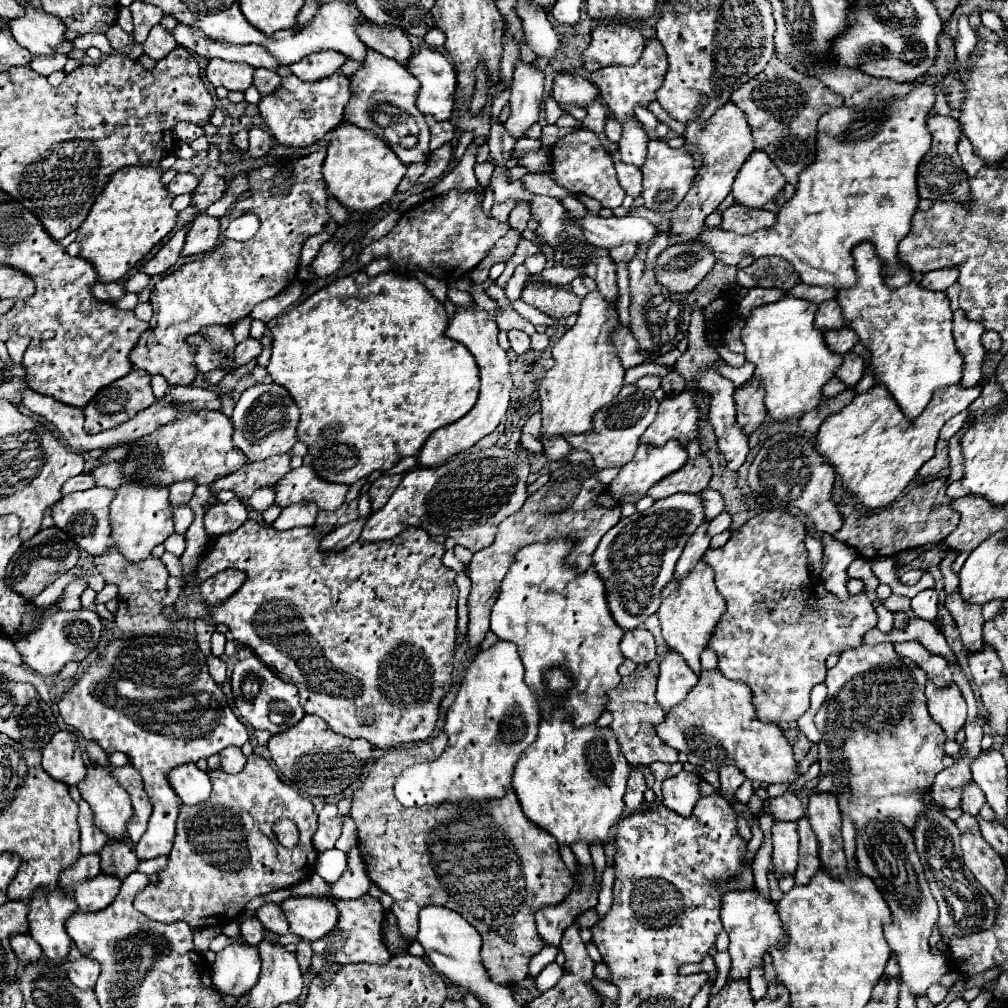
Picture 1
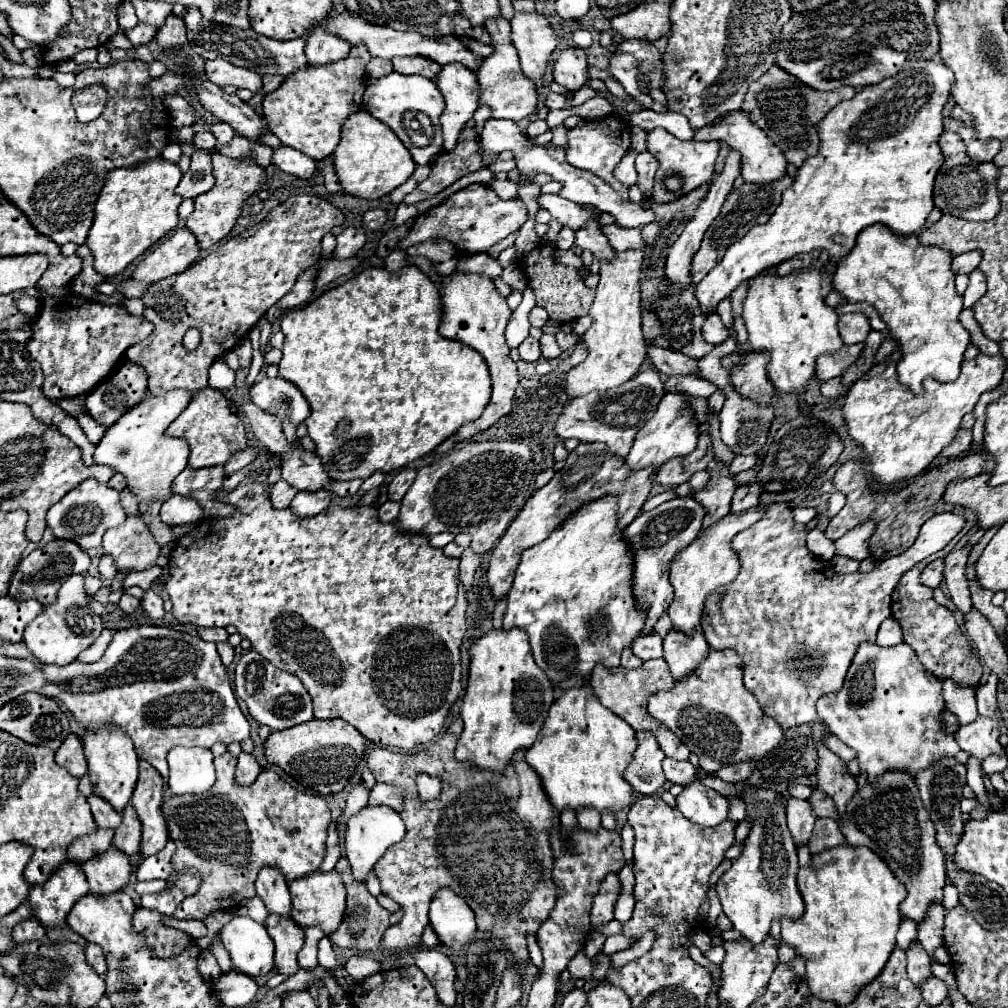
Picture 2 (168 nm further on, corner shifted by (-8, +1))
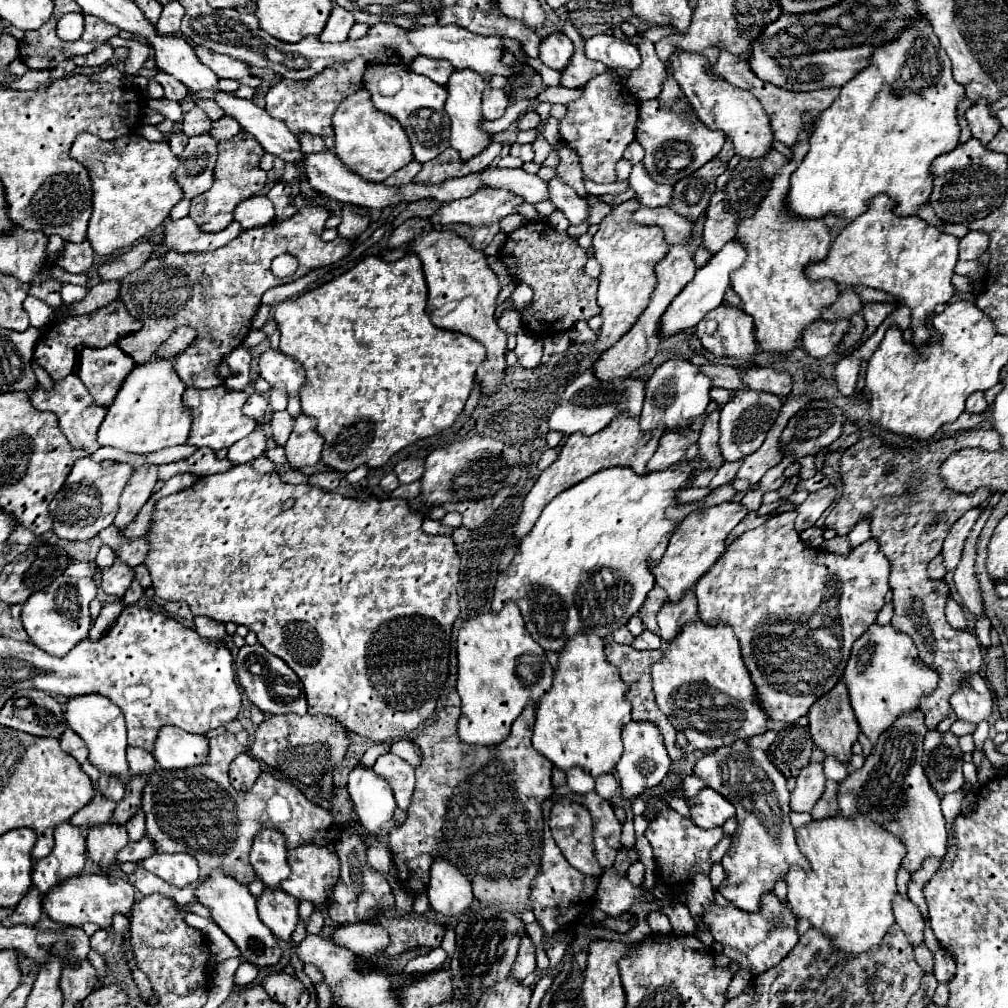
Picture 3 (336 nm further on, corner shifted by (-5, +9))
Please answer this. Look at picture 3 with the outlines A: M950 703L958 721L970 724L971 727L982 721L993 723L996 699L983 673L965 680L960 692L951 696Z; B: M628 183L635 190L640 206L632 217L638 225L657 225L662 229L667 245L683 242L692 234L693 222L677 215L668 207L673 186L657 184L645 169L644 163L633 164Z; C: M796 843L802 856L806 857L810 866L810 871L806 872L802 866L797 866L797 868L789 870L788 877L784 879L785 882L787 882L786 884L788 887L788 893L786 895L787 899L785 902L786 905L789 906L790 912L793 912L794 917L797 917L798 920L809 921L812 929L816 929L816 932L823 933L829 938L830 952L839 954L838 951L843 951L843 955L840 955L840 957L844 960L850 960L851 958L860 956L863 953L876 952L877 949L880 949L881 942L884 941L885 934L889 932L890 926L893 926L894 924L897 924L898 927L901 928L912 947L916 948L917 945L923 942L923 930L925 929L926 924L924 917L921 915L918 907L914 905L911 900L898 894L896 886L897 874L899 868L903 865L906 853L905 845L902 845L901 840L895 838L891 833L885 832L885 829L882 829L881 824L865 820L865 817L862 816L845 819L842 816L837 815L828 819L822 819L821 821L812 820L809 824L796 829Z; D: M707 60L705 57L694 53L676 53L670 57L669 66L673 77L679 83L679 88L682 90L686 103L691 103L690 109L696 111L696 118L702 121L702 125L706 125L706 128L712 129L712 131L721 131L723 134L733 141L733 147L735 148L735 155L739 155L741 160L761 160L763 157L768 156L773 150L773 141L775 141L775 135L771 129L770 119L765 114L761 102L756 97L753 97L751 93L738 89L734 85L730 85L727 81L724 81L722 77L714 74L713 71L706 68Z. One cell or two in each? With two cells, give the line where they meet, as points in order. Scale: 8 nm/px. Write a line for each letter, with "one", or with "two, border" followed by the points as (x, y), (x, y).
A: one
B: two, border (640, 205), (654, 206), (667, 206)
C: two, border (897, 893), (892, 900), (891, 906), (896, 923)
D: one

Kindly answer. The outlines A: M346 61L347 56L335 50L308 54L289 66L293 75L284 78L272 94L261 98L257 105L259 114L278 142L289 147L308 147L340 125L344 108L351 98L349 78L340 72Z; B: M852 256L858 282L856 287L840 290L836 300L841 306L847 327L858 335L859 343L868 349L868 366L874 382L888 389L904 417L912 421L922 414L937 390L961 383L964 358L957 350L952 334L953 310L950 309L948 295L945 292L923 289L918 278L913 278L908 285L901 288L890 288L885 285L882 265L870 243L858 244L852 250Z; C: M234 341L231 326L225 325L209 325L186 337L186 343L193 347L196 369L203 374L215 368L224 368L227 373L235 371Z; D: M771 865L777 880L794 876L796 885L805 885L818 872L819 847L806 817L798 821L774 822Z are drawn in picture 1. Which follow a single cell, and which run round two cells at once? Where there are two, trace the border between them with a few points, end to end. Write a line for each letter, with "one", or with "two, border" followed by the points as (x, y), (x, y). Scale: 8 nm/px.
A: two, border (339, 71), (316, 81), (302, 81), (296, 75), (293, 75)
B: one
C: one
D: two, border (797, 821), (798, 861), (793, 874)

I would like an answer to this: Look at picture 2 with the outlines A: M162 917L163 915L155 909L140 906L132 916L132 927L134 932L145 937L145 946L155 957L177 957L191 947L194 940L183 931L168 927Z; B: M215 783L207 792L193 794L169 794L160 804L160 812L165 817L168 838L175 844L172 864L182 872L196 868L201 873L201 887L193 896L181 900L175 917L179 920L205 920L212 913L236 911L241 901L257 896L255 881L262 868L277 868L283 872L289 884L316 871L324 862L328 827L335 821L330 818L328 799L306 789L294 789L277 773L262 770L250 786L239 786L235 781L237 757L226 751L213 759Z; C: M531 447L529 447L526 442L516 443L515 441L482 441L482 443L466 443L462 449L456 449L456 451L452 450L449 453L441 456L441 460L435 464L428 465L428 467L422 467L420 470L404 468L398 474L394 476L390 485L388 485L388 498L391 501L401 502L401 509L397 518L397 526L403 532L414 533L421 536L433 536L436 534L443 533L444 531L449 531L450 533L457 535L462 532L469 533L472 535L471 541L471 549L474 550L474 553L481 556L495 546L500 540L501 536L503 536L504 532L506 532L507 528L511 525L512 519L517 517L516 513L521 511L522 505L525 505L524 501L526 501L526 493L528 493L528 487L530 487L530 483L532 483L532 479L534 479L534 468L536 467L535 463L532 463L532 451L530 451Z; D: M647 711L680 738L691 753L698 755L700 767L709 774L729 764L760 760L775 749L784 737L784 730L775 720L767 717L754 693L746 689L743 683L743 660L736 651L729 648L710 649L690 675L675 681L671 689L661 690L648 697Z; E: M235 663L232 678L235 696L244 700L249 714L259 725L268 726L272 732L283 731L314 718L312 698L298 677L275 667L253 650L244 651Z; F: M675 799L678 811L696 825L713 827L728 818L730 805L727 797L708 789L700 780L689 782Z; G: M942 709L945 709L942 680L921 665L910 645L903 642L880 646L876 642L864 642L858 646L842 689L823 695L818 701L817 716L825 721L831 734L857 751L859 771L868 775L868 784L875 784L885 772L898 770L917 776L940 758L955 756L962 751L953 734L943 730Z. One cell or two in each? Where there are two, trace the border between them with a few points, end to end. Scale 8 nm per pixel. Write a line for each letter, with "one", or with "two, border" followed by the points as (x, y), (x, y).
A: one
B: one
C: two, border (417, 470), (413, 482), (401, 498), (401, 501)
D: one
E: one
F: one
G: one

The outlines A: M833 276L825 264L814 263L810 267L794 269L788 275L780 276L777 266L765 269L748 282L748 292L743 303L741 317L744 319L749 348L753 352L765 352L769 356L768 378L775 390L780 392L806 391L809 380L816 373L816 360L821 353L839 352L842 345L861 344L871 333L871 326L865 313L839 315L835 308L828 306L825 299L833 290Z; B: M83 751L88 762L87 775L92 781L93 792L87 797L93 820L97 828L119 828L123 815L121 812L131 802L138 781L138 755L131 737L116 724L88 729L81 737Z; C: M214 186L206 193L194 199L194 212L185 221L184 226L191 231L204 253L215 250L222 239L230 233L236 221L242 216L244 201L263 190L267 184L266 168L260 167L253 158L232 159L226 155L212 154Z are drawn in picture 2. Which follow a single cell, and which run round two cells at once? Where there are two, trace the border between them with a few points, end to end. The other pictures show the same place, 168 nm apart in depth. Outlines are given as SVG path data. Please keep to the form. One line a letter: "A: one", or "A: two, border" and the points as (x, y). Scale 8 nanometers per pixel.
A: two, border (839, 315), (837, 327), (839, 337), (844, 344)
B: two, border (94, 793), (101, 796), (120, 812)
C: one

